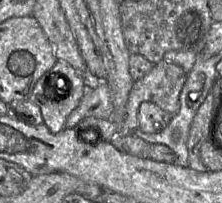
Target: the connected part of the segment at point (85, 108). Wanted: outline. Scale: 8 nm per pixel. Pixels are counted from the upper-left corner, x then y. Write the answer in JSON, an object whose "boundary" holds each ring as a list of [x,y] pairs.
{"boundary":[[[87,74],[87,90],[78,106],[69,114],[65,122],[66,128],[74,128],[86,117],[111,119],[113,101],[106,81],[91,78]]]}

